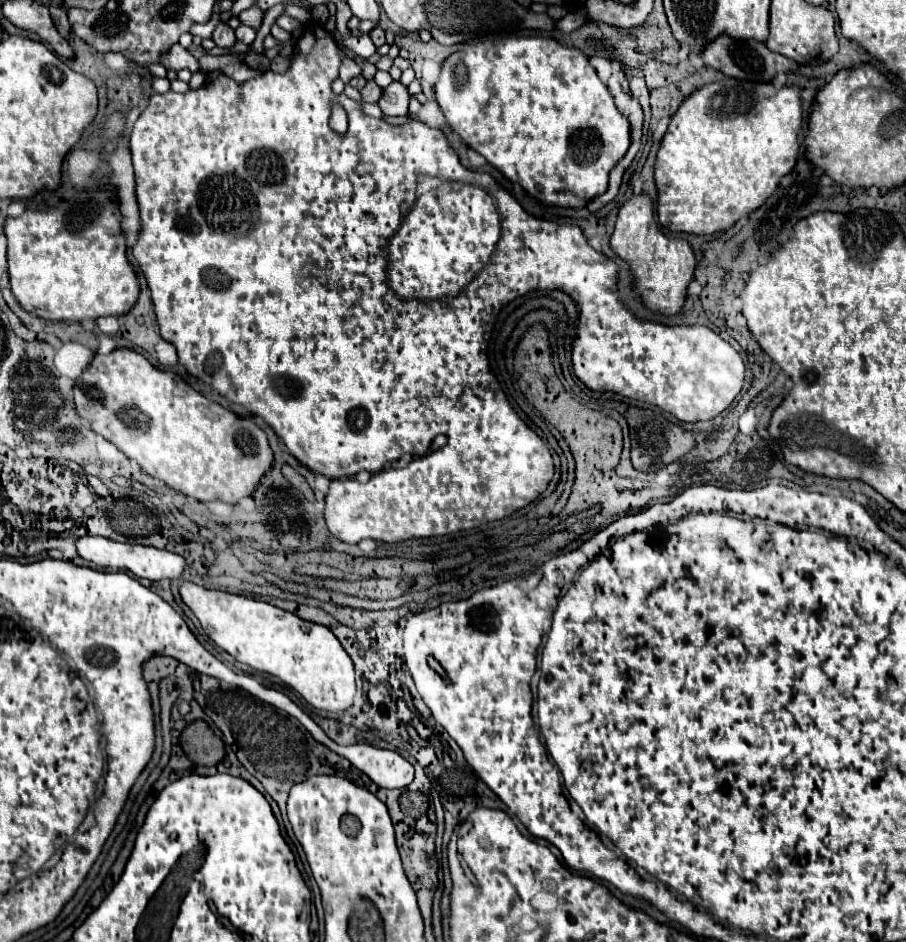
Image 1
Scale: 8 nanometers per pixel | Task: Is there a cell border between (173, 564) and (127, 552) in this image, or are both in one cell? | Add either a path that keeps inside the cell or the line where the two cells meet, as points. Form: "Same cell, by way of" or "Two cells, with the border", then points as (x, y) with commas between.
Same cell, by way of (145, 556)

